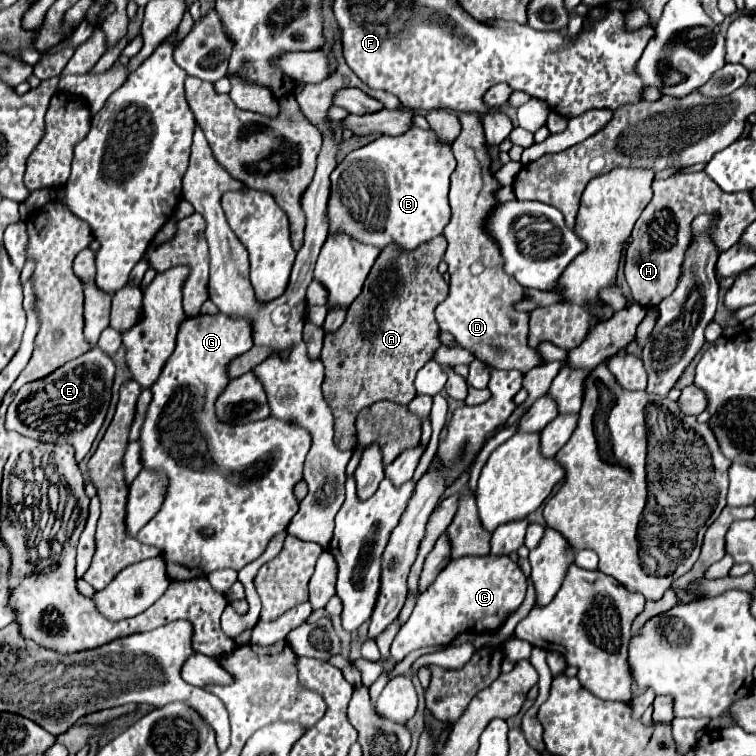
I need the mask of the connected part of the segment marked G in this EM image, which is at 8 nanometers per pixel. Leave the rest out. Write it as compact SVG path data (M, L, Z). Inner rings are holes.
M224 314L186 318L178 328L172 356L164 364L158 380L150 386L152 402L148 404L138 438L142 446L140 462L142 470L164 472L168 486L162 508L138 532L136 540L160 548L170 580L192 580L224 568L242 570L246 564L264 554L268 542L278 532L286 532L294 512L298 510L298 500L294 498L292 488L298 480L302 480L302 464L310 448L310 434L304 428L278 418L230 426L222 424L214 416L214 398L224 390L224 384L228 384L228 362L250 348L252 336L246 320L234 320ZM206 528L212 530L210 536L202 532Z

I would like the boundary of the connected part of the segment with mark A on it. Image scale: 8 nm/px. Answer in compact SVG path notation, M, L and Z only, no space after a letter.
M438 236L426 244L420 244L414 252L402 254L396 246L388 246L376 258L360 296L350 304L344 324L324 338L322 364L326 368L322 394L334 414L334 440L340 450L354 450L356 446L356 416L362 408L378 402L390 400L400 406L408 406L416 396L414 376L430 360L432 352L438 348L438 324L434 318L434 308L448 296L448 284L438 272L438 264L444 256L446 240Z

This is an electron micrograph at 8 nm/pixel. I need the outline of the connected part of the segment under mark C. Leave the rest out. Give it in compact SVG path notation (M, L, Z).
M509 556L462 557L452 560L436 580L416 598L408 622L398 630L390 654L394 662L404 660L412 650L444 646L460 632L494 632L522 604L527 579Z

